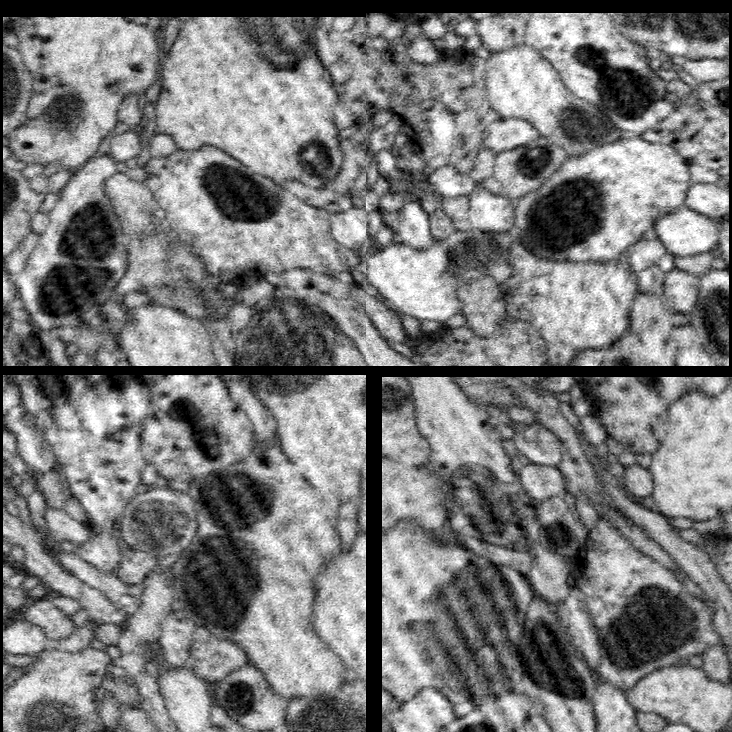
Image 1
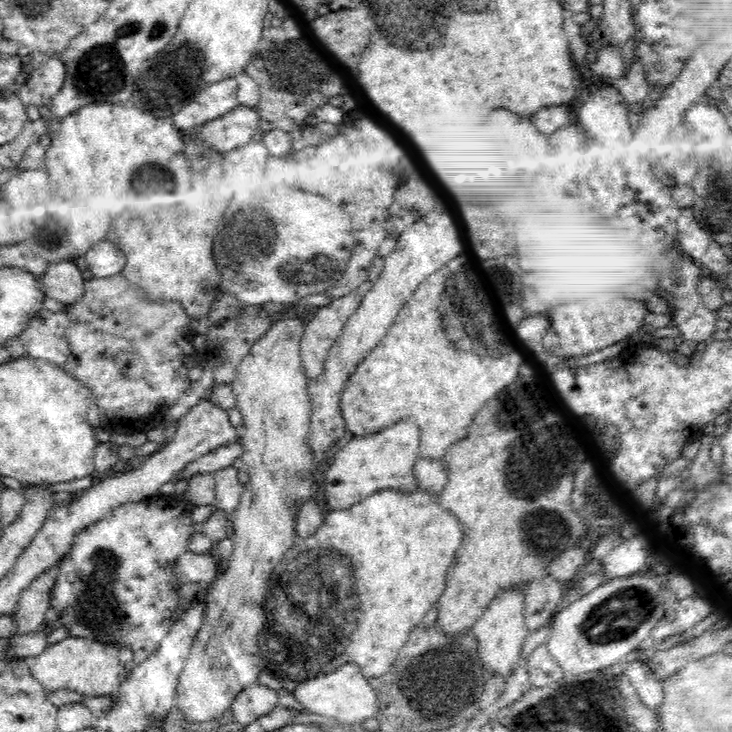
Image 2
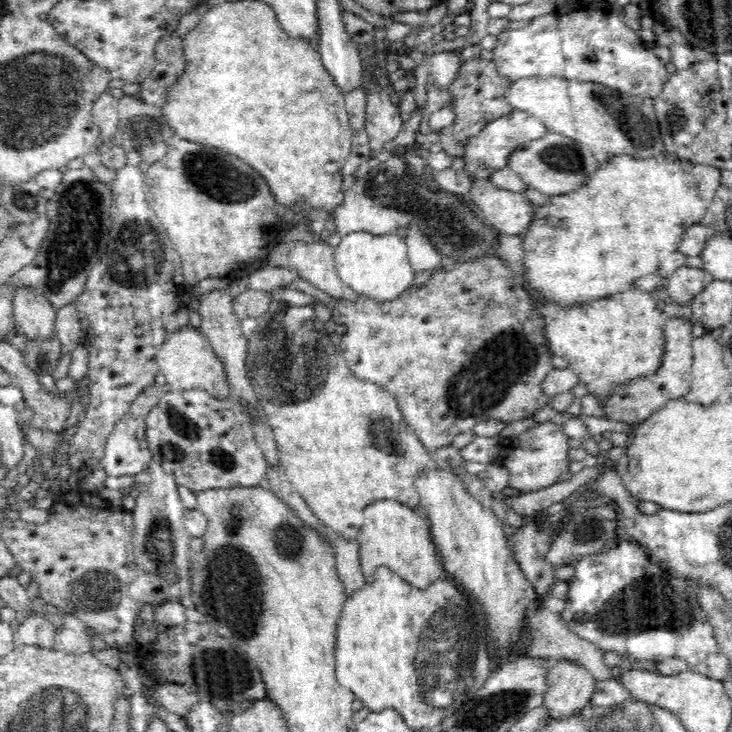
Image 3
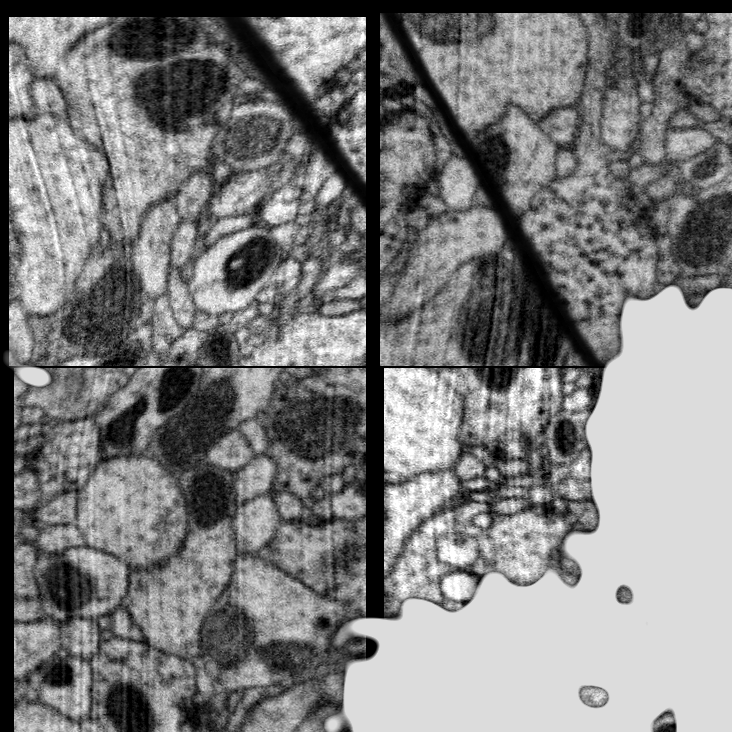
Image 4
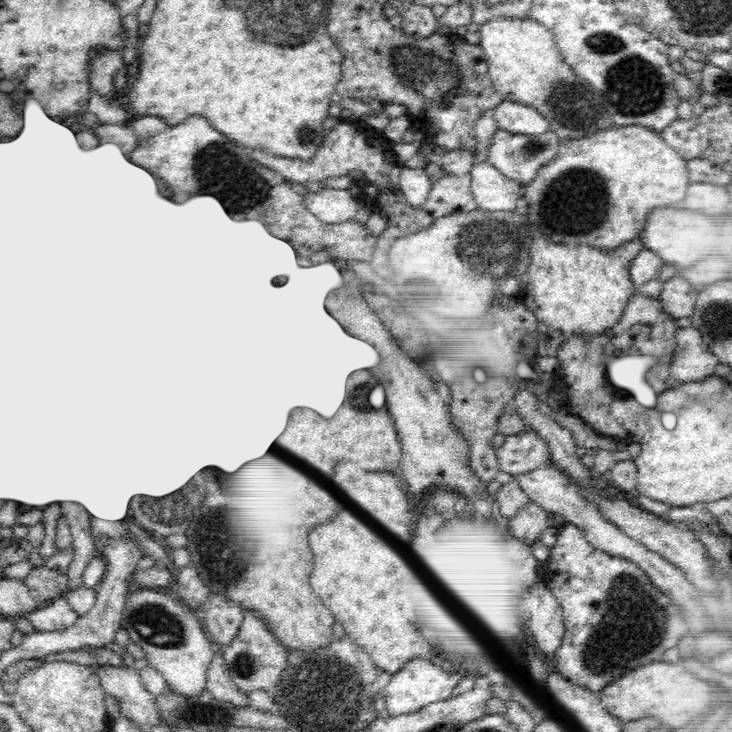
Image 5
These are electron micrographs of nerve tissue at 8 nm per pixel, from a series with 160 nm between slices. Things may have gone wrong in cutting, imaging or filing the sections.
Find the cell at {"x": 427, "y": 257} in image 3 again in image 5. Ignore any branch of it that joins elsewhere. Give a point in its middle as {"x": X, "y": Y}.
{"x": 415, "y": 184}

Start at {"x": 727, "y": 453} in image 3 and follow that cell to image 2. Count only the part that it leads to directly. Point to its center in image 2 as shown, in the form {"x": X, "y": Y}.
{"x": 32, "y": 416}

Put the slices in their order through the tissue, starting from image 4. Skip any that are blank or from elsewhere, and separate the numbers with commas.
4, 2, 5, 1, 3

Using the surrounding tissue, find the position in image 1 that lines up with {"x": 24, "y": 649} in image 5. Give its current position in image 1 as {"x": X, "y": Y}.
{"x": 12, "y": 662}

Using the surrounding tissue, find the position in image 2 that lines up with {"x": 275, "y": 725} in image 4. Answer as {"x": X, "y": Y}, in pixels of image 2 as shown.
{"x": 284, "y": 338}

